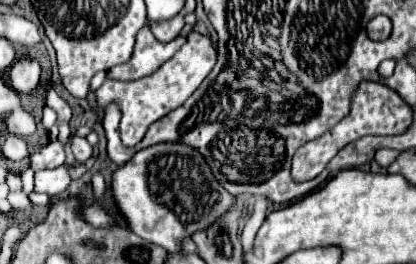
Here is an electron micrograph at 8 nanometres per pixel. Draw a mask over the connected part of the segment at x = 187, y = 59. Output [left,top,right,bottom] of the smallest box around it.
[96,31,216,147]

